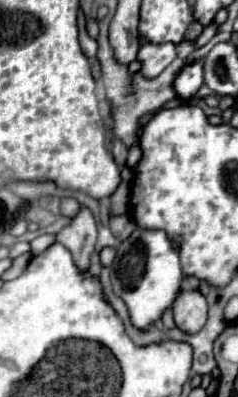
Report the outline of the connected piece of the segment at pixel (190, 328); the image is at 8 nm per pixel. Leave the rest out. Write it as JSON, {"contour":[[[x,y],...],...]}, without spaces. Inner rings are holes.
{"contour":[[[182,290],[172,304],[174,320],[180,330],[196,334],[206,322],[206,298],[198,290]]]}

